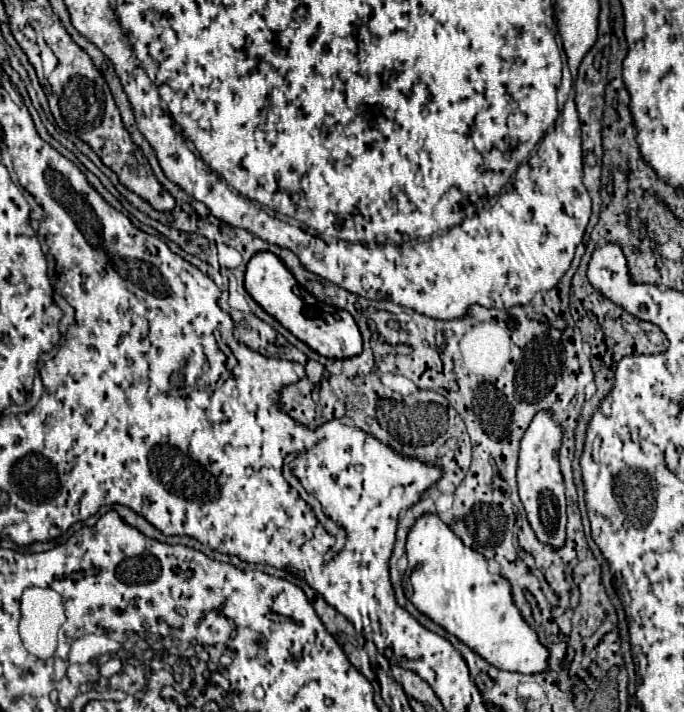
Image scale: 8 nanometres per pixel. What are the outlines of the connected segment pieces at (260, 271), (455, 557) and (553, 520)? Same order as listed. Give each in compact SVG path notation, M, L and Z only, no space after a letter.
M258 252L246 264L246 290L248 294L284 328L288 328L298 340L308 344L312 350L326 358L352 358L362 352L362 336L354 322L354 318L336 306L324 304L316 300L310 292L306 292L292 272L284 266L284 262L272 252Z
M424 514L414 522L406 538L406 558L410 562L410 578L408 578L412 584L410 602L420 612L424 612L424 616L440 624L446 632L452 632L458 640L462 640L468 648L472 648L472 652L476 652L478 656L488 660L488 664L500 670L520 674L538 674L548 670L548 650L538 642L536 632L524 622L518 608L514 606L508 580L490 574L486 558L474 552L472 548L466 548L462 540L436 514Z
M542 410L536 414L520 442L520 460L518 460L518 492L524 504L530 528L542 544L548 544L552 550L560 550L566 542L566 500L564 500L564 482L558 466L558 450L562 444L564 428L552 422L550 412Z

